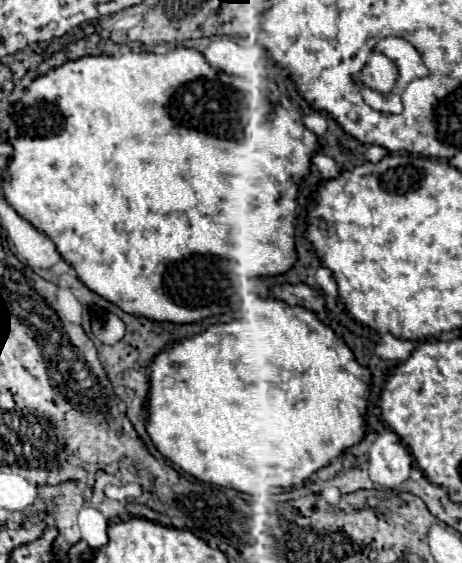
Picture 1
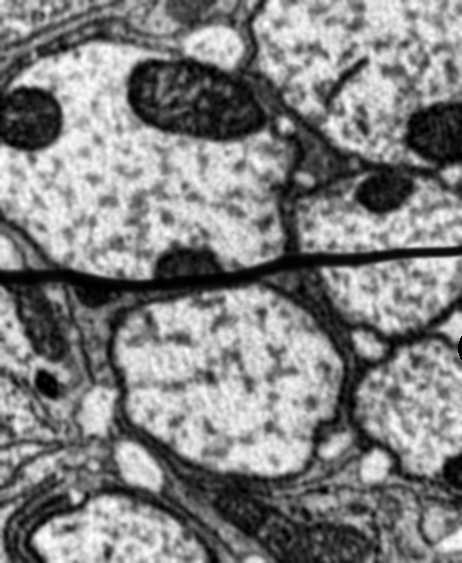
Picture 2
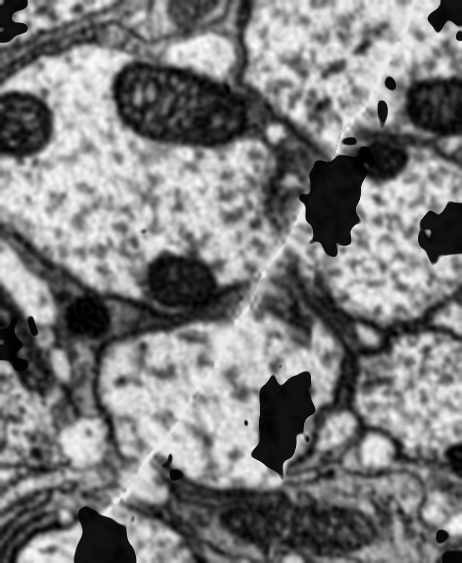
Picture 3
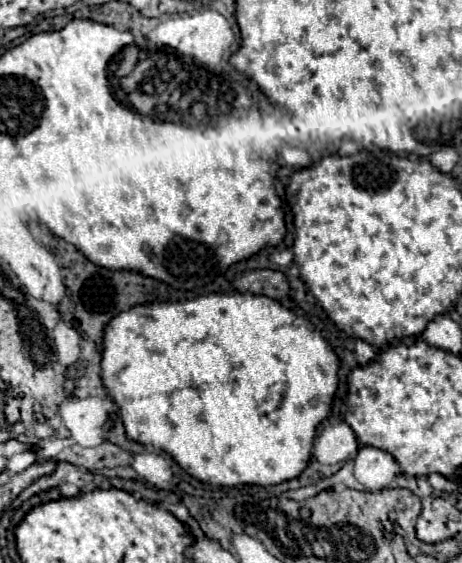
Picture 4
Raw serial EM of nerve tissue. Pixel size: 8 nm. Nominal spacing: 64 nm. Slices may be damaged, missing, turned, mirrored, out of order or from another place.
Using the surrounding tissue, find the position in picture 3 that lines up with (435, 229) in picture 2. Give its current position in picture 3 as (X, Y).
(441, 199)

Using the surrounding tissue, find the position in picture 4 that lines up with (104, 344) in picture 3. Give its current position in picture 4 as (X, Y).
(117, 324)

